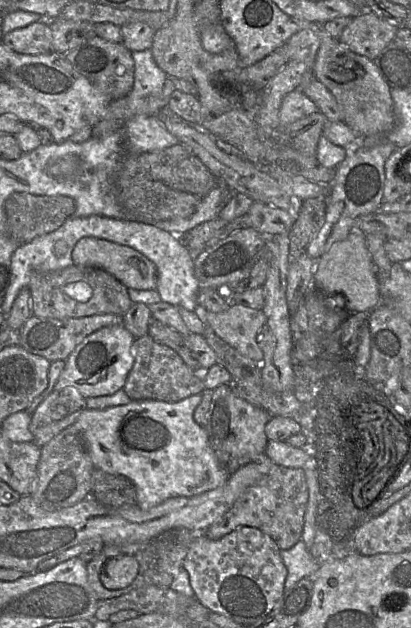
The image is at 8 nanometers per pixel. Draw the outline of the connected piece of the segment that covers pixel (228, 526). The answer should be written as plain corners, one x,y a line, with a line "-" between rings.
266,454
259,455
251,463
258,464
258,470
262,473
263,478
257,485
247,488
231,509
205,531
205,535
211,540
219,540
238,528
249,526
257,528
270,536
280,550
290,549
302,539
304,529
305,512
309,500
305,470
303,468
287,468
275,464

